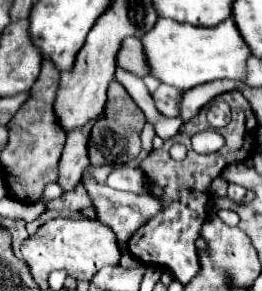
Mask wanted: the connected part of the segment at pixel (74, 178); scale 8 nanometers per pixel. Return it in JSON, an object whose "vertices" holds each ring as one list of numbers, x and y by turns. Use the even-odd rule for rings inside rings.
{"vertices":[[93,122,85,124,81,130,73,130,73,134,67,136,58,164,59,178,57,180,57,184,65,192,71,190,81,180,85,166,89,166,87,150,85,150,85,142,89,140,89,126,93,126]]}

